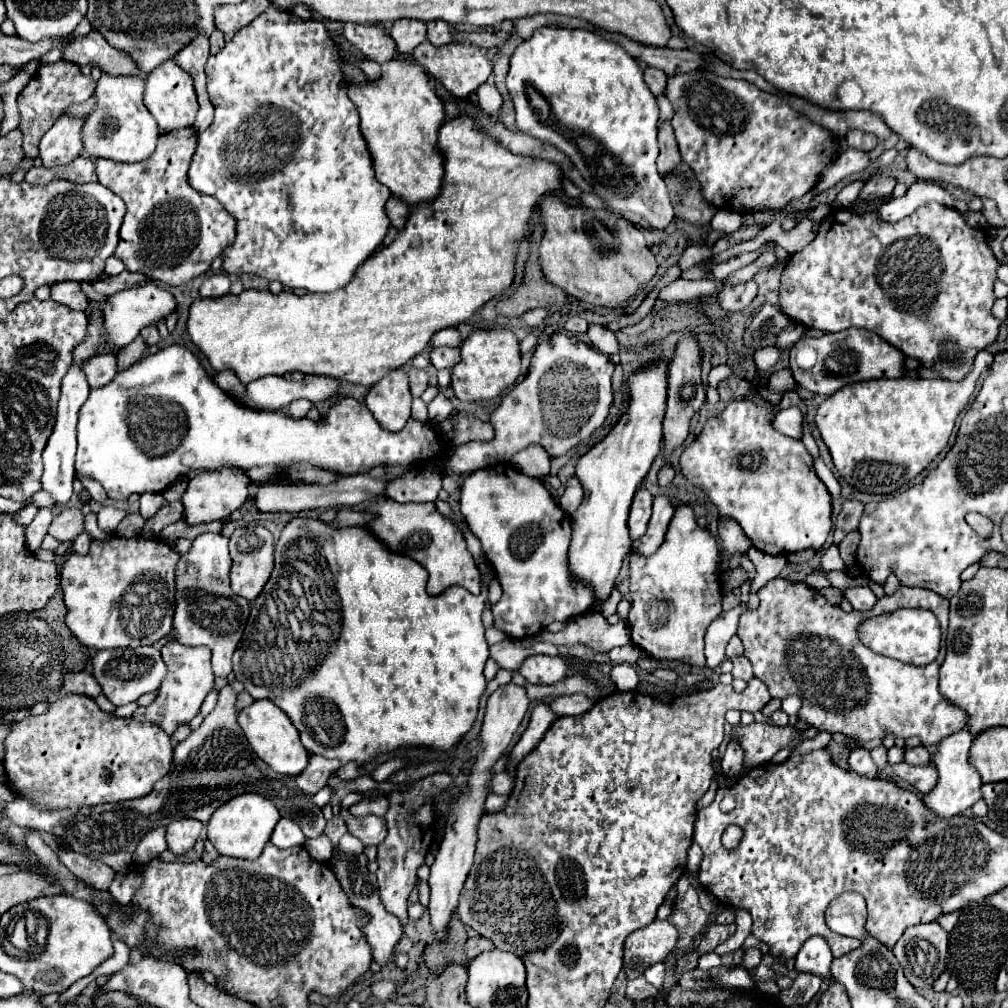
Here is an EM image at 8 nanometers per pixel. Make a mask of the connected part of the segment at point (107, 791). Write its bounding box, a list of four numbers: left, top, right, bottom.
[5,694,171,810]

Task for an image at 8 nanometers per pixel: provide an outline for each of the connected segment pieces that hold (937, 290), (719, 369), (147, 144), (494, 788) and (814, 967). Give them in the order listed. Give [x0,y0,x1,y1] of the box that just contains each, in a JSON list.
[[779,204,999,380],[708,364,731,388],[83,74,159,162],[491,771,514,795],[795,936,833,978]]

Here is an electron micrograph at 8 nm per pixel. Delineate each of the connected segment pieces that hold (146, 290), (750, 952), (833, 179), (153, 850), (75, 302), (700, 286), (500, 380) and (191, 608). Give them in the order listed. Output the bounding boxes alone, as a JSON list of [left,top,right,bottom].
[[103,280,177,348],[743,948,763,968],[815,148,869,194],[133,828,167,864],[51,284,89,310],[657,279,715,302],[451,330,519,402],[175,534,249,676]]

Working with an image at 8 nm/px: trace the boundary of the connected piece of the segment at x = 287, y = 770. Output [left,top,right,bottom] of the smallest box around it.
[237,700,309,776]

